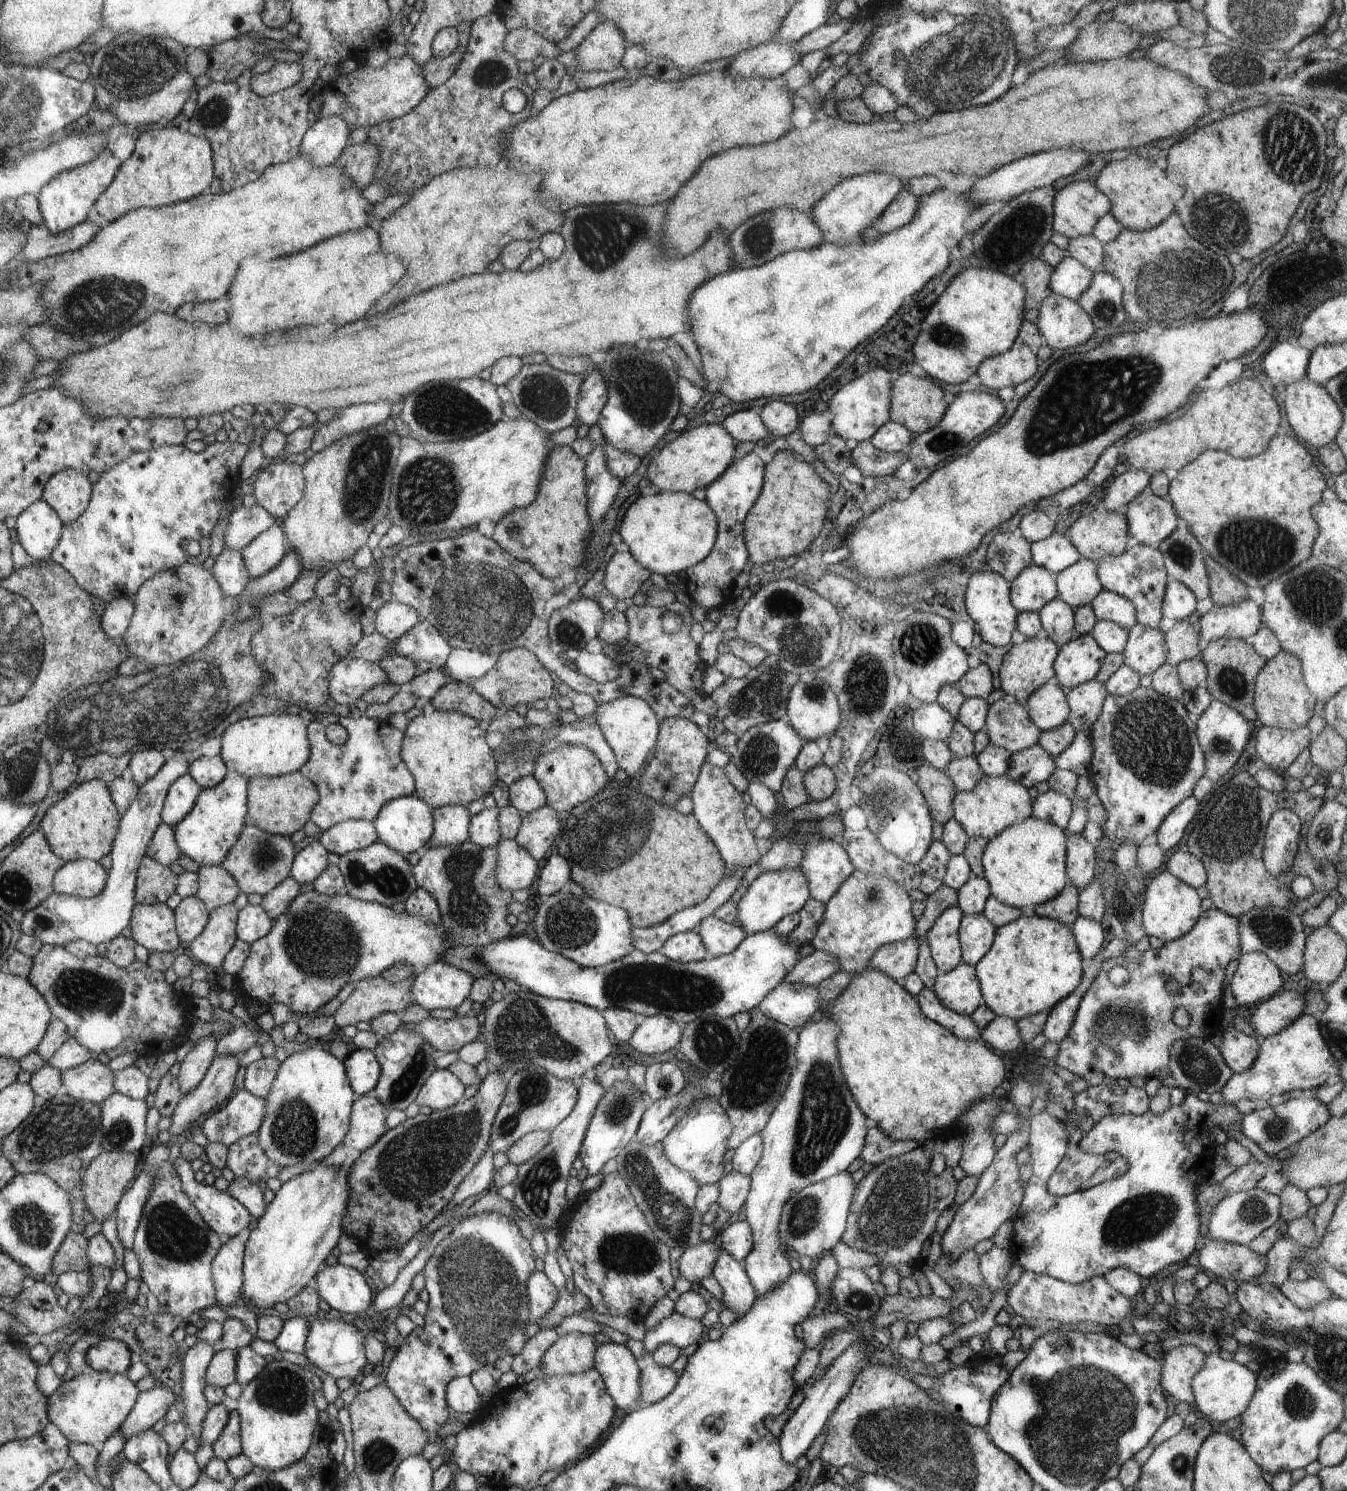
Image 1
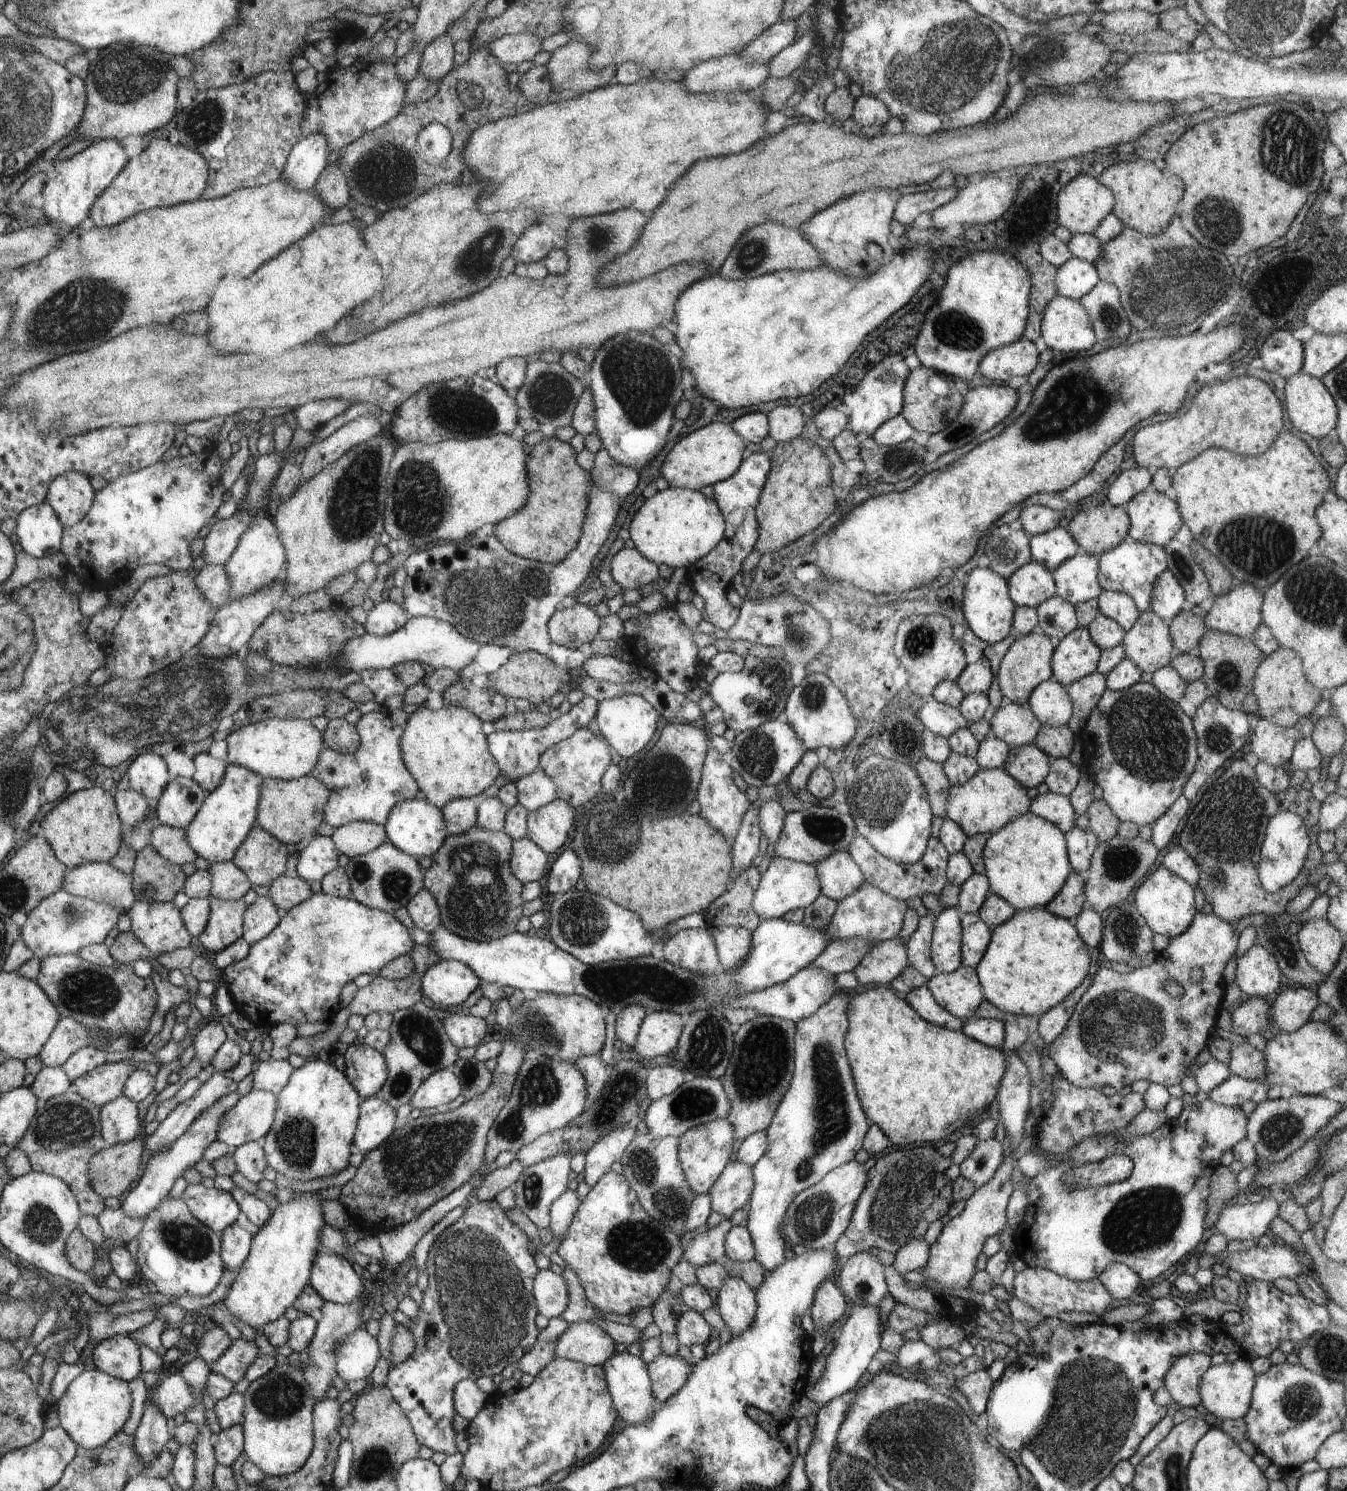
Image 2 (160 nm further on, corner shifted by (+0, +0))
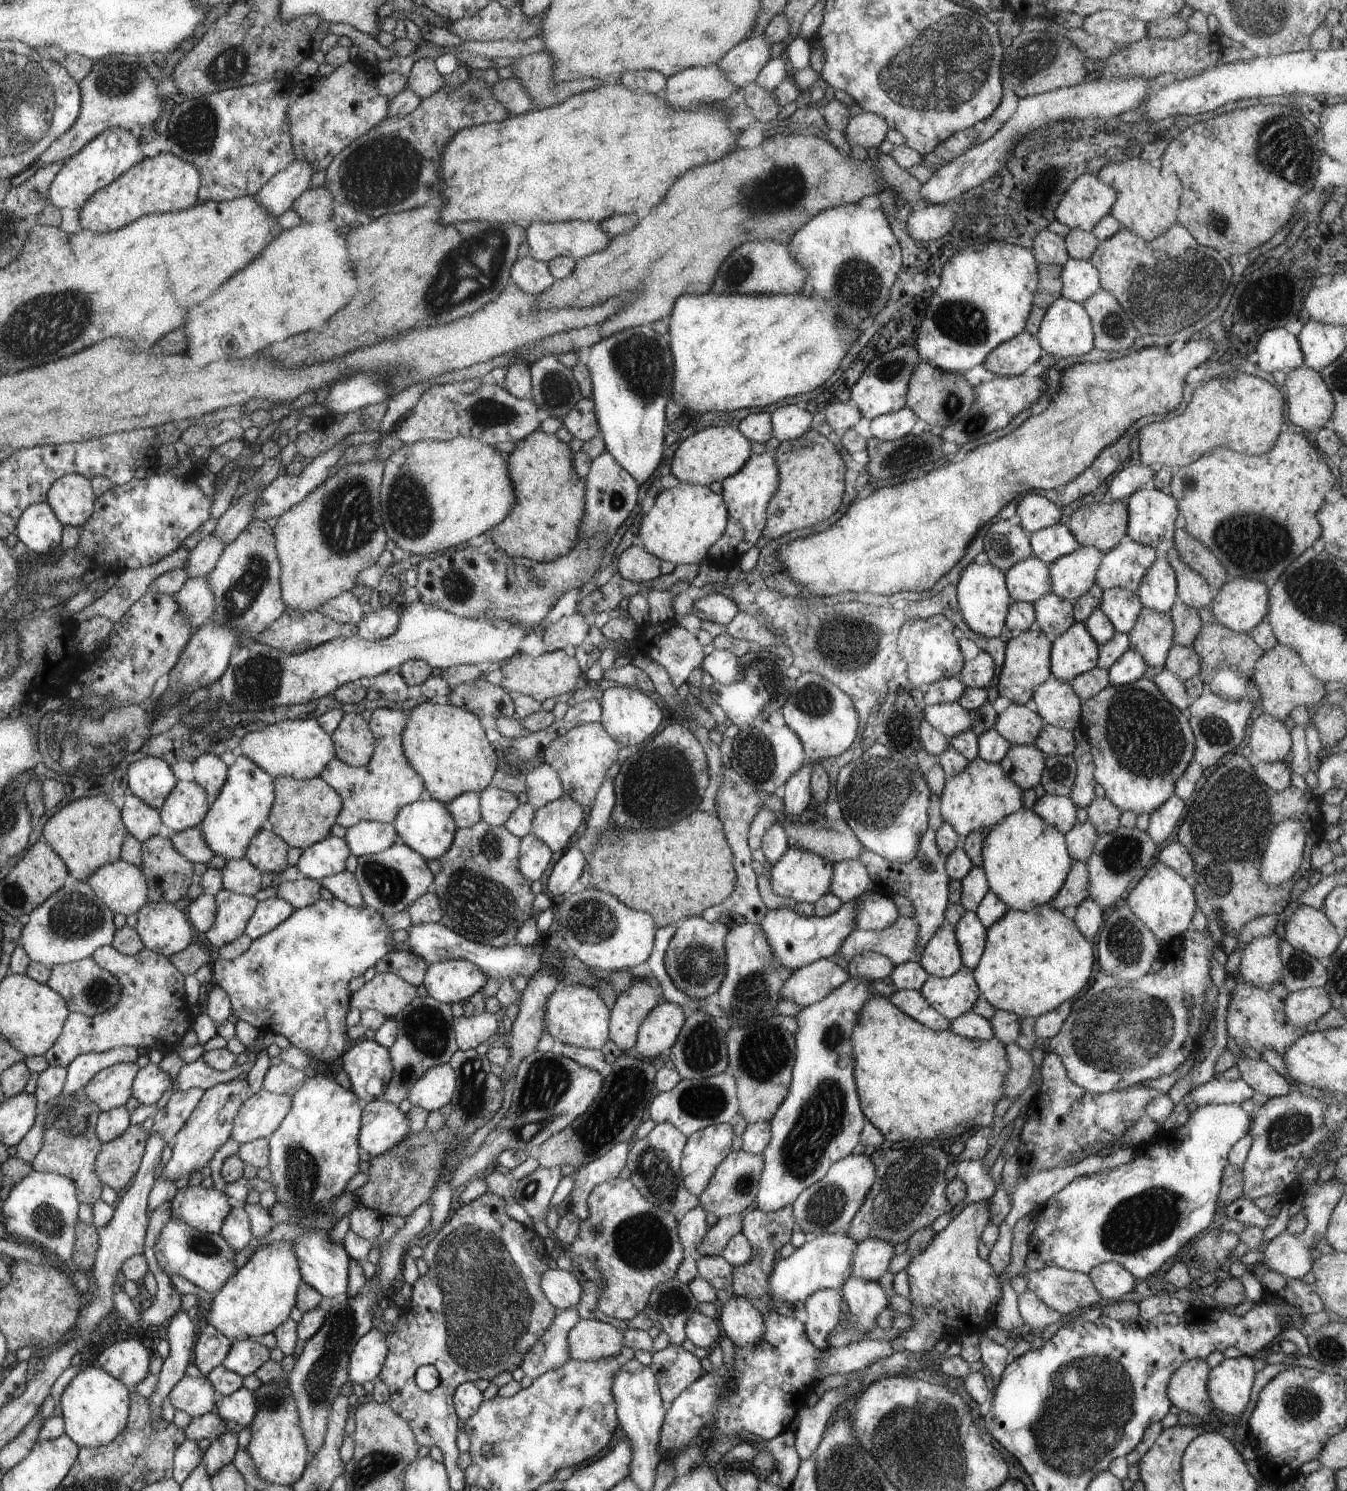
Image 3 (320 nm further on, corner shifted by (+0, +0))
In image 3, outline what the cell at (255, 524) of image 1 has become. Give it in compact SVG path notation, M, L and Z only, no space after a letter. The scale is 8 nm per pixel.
M214 535L204 536L196 546L189 550L188 558L184 563L184 570L190 579L206 576L218 562L224 547Z

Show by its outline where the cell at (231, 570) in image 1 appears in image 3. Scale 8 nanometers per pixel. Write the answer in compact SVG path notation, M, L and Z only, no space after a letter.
M207 576L188 578L173 597L180 603L181 610L189 616L189 622L195 631L211 620L215 609L215 596Z

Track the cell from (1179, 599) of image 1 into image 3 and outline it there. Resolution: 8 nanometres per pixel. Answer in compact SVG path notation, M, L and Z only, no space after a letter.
M1157 557L1134 593L1143 607L1161 613L1169 612L1178 598L1177 580L1168 557Z

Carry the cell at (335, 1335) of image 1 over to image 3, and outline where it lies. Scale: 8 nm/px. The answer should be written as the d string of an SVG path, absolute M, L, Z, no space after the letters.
M373 1327L354 1346L349 1358L349 1380L354 1384L376 1380L388 1354L389 1343L384 1340L384 1334Z

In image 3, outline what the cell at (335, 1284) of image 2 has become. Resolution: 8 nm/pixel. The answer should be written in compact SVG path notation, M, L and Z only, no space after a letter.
M322 1076L308 1078L305 1085L292 1096L292 1109L281 1125L271 1134L269 1140L269 1164L271 1172L269 1183L278 1190L277 1202L284 1206L301 1210L298 1220L291 1223L303 1226L303 1232L294 1242L296 1256L300 1259L301 1275L306 1284L317 1290L324 1298L342 1298L349 1290L349 1253L342 1243L338 1244L330 1238L331 1228L335 1220L326 1213L329 1201L340 1196L346 1190L350 1178L354 1178L360 1170L360 1148L358 1148L360 1130L360 1110L357 1094L344 1088L334 1080L326 1080Z

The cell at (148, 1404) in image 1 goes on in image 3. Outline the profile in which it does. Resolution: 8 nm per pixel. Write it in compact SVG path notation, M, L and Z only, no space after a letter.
M185 1376L169 1395L175 1410L184 1410L193 1418L212 1413L219 1398L208 1377Z

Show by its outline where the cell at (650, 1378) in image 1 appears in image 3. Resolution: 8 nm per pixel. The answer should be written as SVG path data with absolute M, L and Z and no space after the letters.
M669 1344L654 1352L650 1366L656 1372L661 1397L670 1404L705 1373L694 1353L686 1351L679 1344Z

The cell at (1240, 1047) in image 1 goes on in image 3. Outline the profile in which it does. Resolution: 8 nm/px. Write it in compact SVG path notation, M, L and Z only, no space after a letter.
M1246 1057L1244 1062L1237 1064L1242 1080L1251 1086L1254 1092L1266 1094L1269 1099L1287 1095L1292 1086L1283 1076L1263 1060L1253 1060Z

